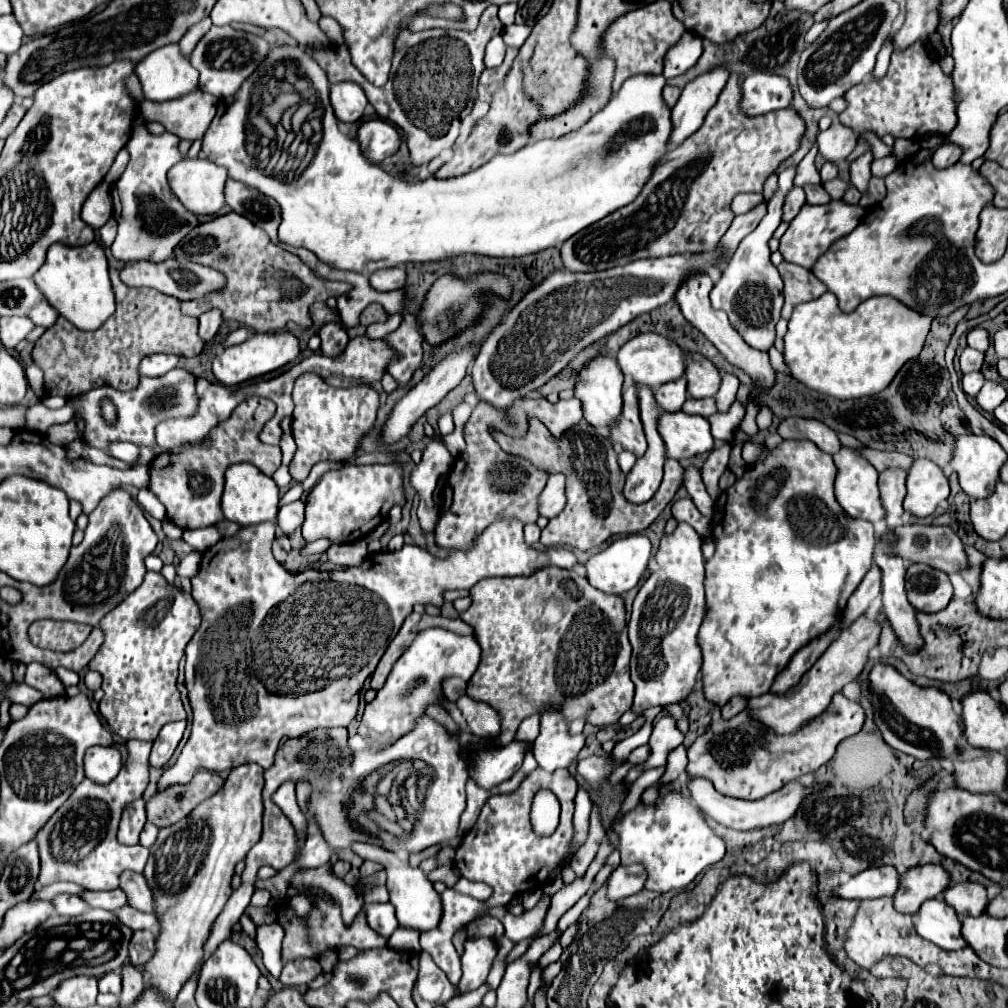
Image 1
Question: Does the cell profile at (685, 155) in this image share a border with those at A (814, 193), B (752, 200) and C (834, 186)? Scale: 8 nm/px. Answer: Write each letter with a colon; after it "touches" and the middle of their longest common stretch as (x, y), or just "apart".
A: apart
B: touches (738, 194)
C: apart

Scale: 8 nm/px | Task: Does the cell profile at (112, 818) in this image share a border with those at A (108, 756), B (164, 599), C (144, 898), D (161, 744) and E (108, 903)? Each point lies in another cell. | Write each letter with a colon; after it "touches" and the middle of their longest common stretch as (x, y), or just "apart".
A: touches (106, 782)
B: touches (139, 739)
C: touches (127, 870)
D: touches (149, 754)
E: touches (101, 890)

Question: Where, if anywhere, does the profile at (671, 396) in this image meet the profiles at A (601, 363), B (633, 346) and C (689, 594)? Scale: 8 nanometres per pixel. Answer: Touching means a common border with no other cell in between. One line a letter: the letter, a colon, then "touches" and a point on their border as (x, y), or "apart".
A: apart
B: touches (671, 380)
C: apart

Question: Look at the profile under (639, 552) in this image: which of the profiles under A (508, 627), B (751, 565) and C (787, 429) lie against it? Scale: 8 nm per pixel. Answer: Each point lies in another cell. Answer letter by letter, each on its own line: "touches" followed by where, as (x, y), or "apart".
A: touches (600, 590)
B: apart
C: apart

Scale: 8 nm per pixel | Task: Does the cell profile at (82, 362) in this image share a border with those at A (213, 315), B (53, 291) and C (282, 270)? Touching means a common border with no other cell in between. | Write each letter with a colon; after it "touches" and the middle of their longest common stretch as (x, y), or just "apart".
A: touches (198, 330)
B: touches (106, 320)
C: touches (186, 314)

